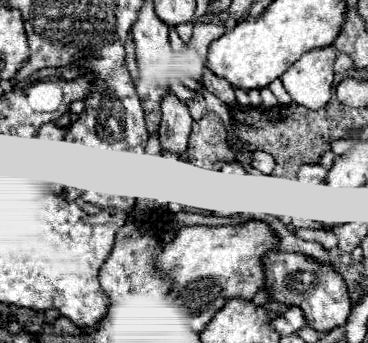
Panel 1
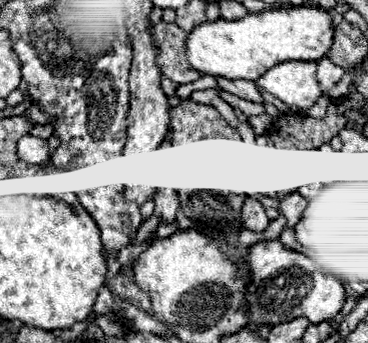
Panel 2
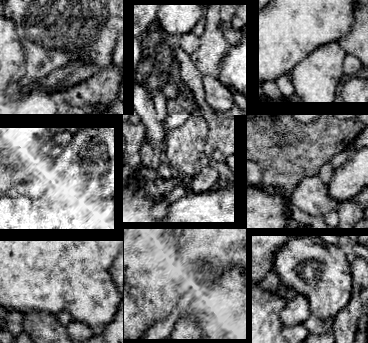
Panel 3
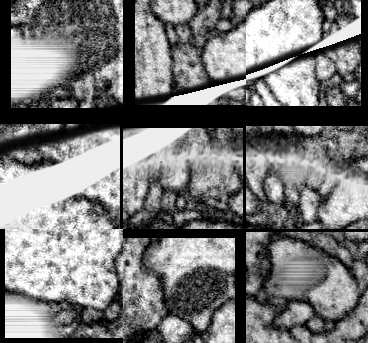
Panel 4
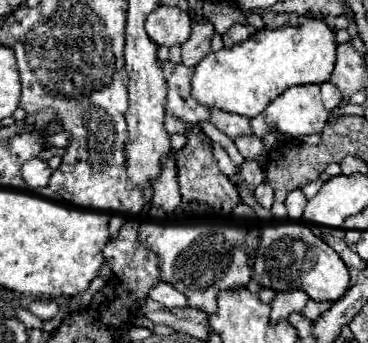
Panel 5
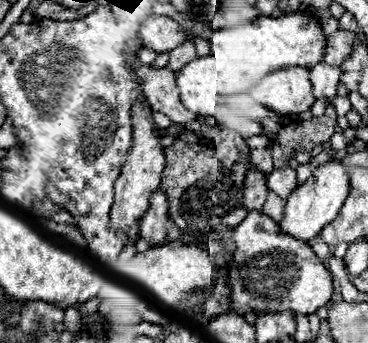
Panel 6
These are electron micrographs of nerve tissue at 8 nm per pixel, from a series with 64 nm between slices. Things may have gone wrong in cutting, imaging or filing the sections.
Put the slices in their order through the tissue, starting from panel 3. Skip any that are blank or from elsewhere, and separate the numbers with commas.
3, 1, 4, 5, 2, 6

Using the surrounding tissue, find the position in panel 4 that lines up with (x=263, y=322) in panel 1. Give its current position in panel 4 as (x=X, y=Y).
(x=271, y=313)

